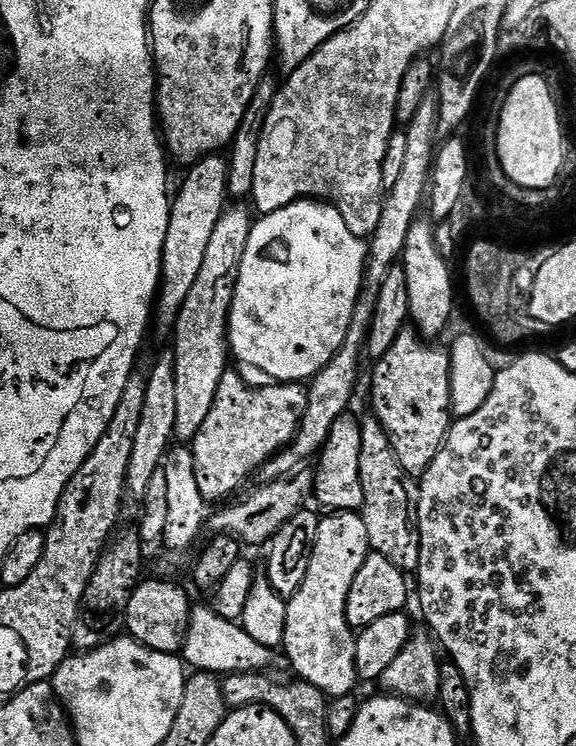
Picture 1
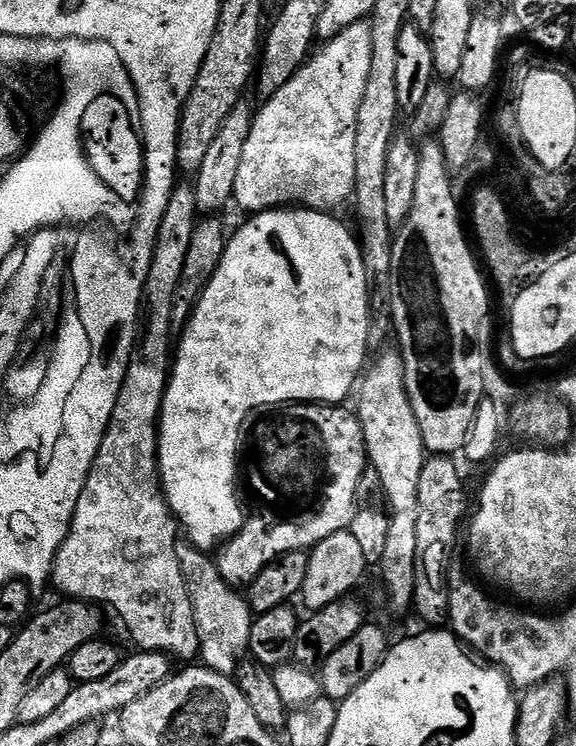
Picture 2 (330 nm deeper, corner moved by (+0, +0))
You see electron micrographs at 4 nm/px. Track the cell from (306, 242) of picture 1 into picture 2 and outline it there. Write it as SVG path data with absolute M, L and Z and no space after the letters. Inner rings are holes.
M281 206L275 210L257 212L248 221L237 230L236 233L231 233L230 239L227 241L224 249L224 257L218 266L218 270L214 274L214 278L210 278L210 282L206 286L206 290L200 296L200 301L196 304L196 309L192 315L191 322L188 323L184 330L183 336L179 337L178 343L174 348L174 359L170 364L170 375L168 378L168 389L164 395L162 402L162 410L160 411L160 441L158 442L158 462L160 463L160 485L164 487L164 497L168 500L168 509L172 511L172 515L176 517L177 525L186 535L187 543L193 544L195 548L201 550L216 550L219 549L225 541L229 541L235 537L244 527L246 512L245 509L240 509L241 497L238 495L238 449L242 443L240 439L240 431L244 425L244 420L248 416L253 415L257 410L267 410L273 406L283 406L285 404L295 404L297 402L311 406L314 404L326 405L343 405L344 399L348 395L353 395L354 389L357 387L358 381L361 379L362 373L366 368L366 361L370 356L368 347L368 279L366 278L366 266L364 265L364 256L360 252L360 246L355 235L348 233L348 228L344 224L339 224L335 220L335 215L326 212L314 212L311 208L301 208L299 206Z

